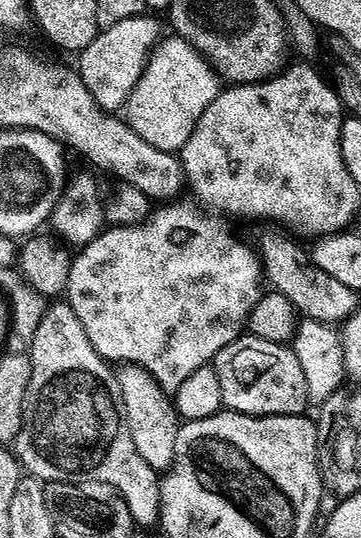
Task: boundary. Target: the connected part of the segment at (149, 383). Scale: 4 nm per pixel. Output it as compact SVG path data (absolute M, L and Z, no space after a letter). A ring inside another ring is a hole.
M135 365L119 368L122 400L124 400L124 419L128 422L130 437L134 437L134 447L158 473L167 472L176 460L176 438L180 423L173 400L154 381L151 374Z

